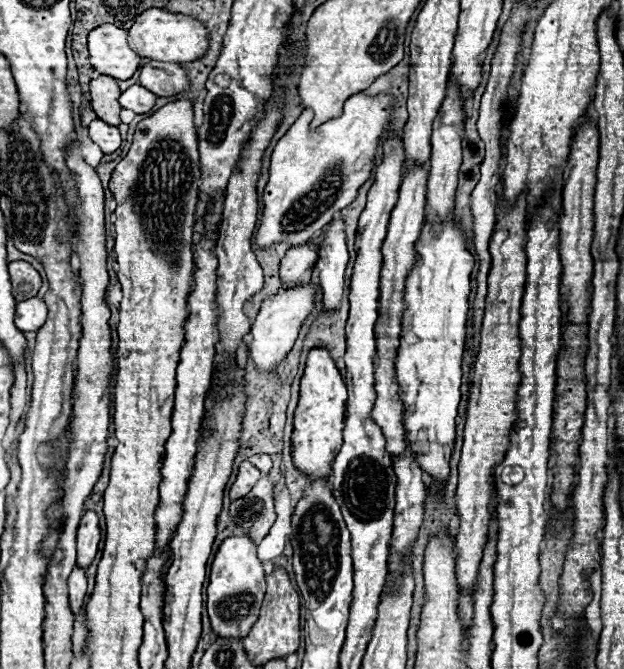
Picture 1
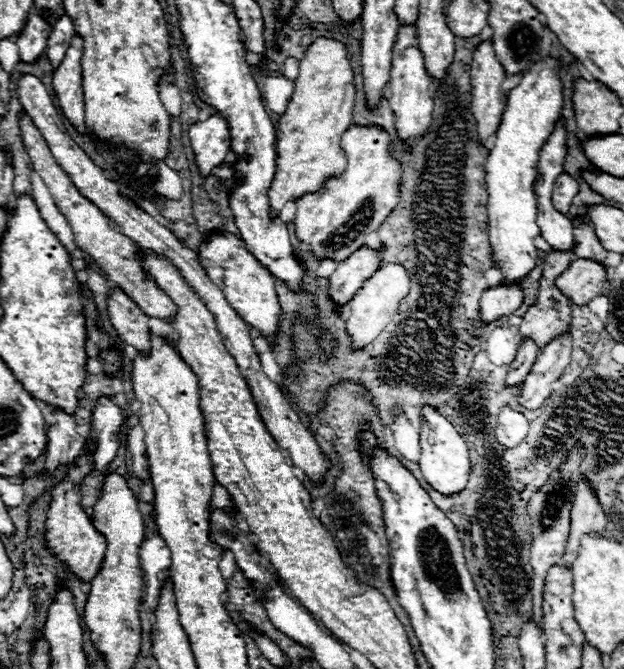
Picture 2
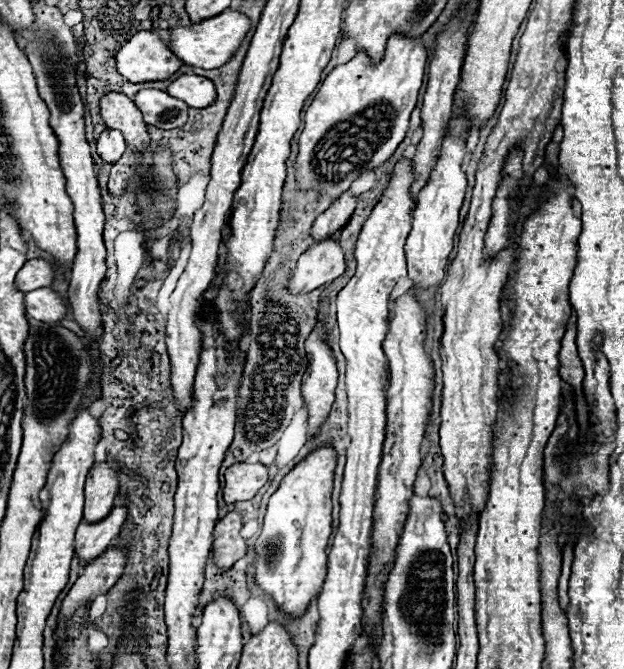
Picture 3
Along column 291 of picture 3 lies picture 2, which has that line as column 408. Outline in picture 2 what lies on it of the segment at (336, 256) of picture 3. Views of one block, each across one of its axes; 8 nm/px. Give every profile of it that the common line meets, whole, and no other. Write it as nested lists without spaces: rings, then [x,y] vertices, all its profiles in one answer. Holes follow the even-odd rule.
[[[388,264],[380,268],[376,270],[374,276],[370,276],[370,280],[364,282],[364,286],[350,300],[346,314],[346,334],[350,336],[352,350],[364,348],[364,344],[370,344],[386,328],[386,324],[396,314],[396,308],[400,300],[408,294],[408,290],[410,290],[410,278],[400,264]]]

